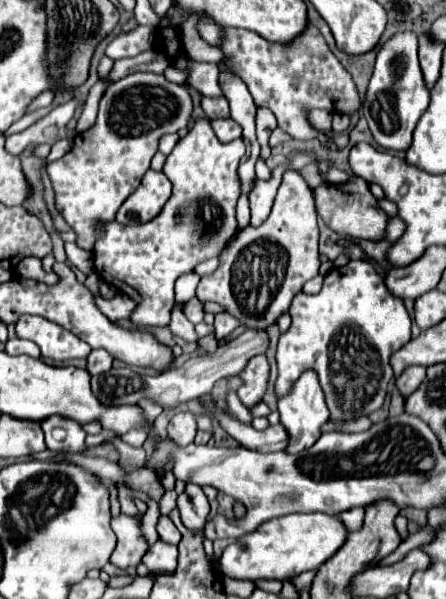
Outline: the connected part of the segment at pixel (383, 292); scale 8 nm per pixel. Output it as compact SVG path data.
M348 263L332 269L318 295L298 293L290 305L292 325L280 335L278 361L278 397L288 393L292 381L312 367L326 395L330 419L354 419L370 415L382 407L388 383L392 381L390 355L410 341L410 317L402 299L396 299L384 287L372 263Z

